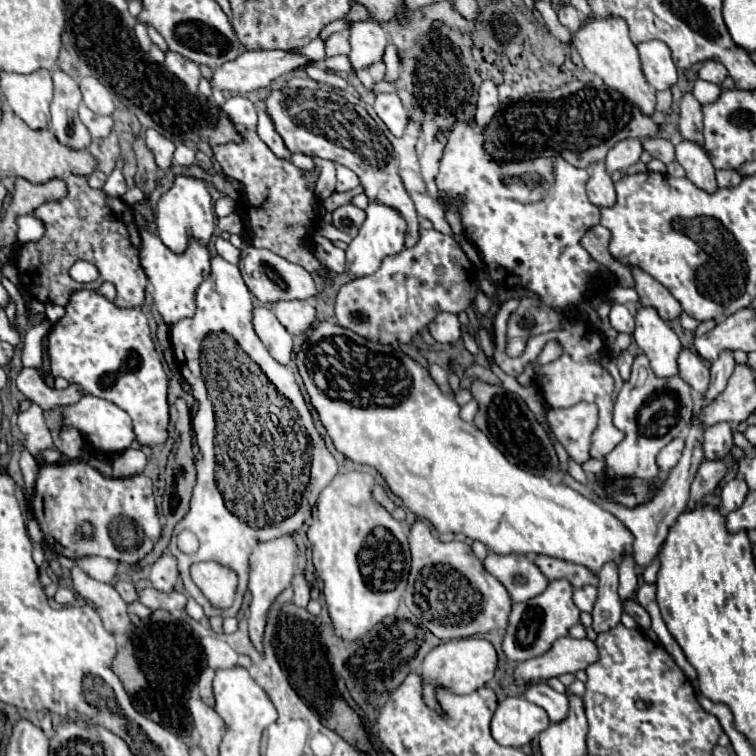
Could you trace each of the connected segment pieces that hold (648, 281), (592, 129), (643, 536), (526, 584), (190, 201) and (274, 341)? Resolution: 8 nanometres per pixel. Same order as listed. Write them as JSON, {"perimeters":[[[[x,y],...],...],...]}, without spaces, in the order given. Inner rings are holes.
{"perimeters":[[[[629,267],[633,279],[635,279],[635,291],[639,293],[639,305],[641,307],[653,307],[657,309],[659,317],[665,321],[673,321],[681,315],[681,305],[675,301],[675,297],[651,275],[647,275],[639,267]]],[[[573,81],[549,93],[531,93],[519,101],[505,103],[497,109],[491,123],[485,127],[485,147],[491,159],[497,163],[505,163],[507,159],[537,159],[537,157],[561,157],[573,167],[589,167],[591,163],[603,161],[607,151],[623,139],[637,137],[643,139],[647,135],[657,133],[657,125],[651,117],[643,115],[631,101],[627,101],[617,91],[605,87],[603,83],[591,85],[589,81]]],[[[691,425],[689,433],[687,433],[687,439],[685,439],[685,451],[683,451],[681,461],[669,471],[667,481],[663,483],[663,487],[659,489],[659,493],[657,493],[649,503],[645,503],[645,505],[639,505],[639,507],[635,507],[635,509],[627,509],[627,507],[621,507],[621,505],[617,505],[617,503],[613,503],[613,501],[609,501],[609,499],[605,499],[605,497],[601,497],[601,495],[597,495],[597,493],[595,493],[593,489],[589,489],[587,485],[579,485],[579,483],[573,485],[579,493],[583,493],[585,497],[591,497],[591,499],[597,501],[599,505],[603,505],[609,513],[613,513],[617,519],[621,519],[621,521],[629,527],[629,531],[635,535],[633,549],[635,549],[635,563],[637,563],[639,567],[645,567],[645,565],[651,563],[651,559],[657,555],[661,543],[665,541],[665,537],[667,537],[671,525],[675,523],[675,519],[677,519],[677,517],[685,511],[685,507],[687,507],[691,479],[695,477],[695,471],[699,469],[699,465],[701,465],[701,461],[703,461],[703,449],[701,449],[703,431],[705,431],[705,427],[695,427],[695,425]]],[[[489,553],[485,559],[485,569],[495,579],[503,583],[509,591],[513,603],[533,599],[543,593],[549,585],[547,577],[533,565],[525,555],[495,555]]],[[[179,175],[175,179],[173,187],[165,195],[161,195],[161,199],[159,199],[155,223],[157,223],[159,239],[177,255],[187,251],[187,243],[191,239],[207,245],[211,235],[213,235],[213,229],[215,229],[213,201],[211,201],[207,183],[201,179],[189,179],[189,177]]],[[[255,307],[253,325],[271,357],[281,365],[289,365],[293,355],[293,335],[277,321],[275,313],[267,307]]]]}

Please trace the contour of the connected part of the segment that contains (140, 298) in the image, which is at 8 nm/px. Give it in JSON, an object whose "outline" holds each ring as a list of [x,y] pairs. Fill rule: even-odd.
{"outline":[[[65,175],[63,181],[67,181],[67,195],[61,201],[55,203],[43,203],[35,215],[45,223],[45,235],[35,241],[35,243],[25,243],[19,247],[17,253],[17,271],[21,277],[23,287],[37,297],[43,303],[55,303],[55,305],[67,305],[69,297],[79,291],[79,289],[97,289],[105,281],[113,283],[117,289],[117,297],[113,303],[117,307],[141,307],[145,301],[145,287],[147,287],[147,277],[139,265],[139,245],[141,237],[133,221],[133,211],[127,203],[123,203],[119,197],[107,197],[101,189],[91,189],[87,185],[87,177],[79,175]],[[75,261],[89,261],[99,269],[99,279],[93,283],[75,283],[69,277],[69,269]]]}

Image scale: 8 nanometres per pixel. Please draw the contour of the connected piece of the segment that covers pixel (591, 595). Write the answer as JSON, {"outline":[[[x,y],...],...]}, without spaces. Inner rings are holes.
{"outline":[[[585,585],[585,587],[579,587],[573,591],[573,603],[577,605],[579,611],[589,613],[595,605],[595,599],[597,599],[597,589],[593,585]]]}

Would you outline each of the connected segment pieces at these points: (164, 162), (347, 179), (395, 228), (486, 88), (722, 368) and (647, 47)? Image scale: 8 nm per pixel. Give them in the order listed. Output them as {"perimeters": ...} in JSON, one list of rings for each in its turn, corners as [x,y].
{"perimeters":[[[[149,129],[145,133],[145,143],[153,149],[155,153],[155,163],[157,163],[157,169],[159,171],[167,171],[171,165],[173,165],[173,151],[175,151],[175,145],[173,141],[165,139],[161,133],[157,133],[155,129]]],[[[339,163],[335,167],[337,167],[337,191],[351,191],[359,185],[359,177],[349,167],[343,167]]],[[[369,203],[365,213],[367,213],[367,219],[365,219],[363,227],[359,229],[357,237],[347,247],[347,265],[349,265],[349,273],[353,279],[375,273],[387,255],[395,255],[395,253],[403,251],[405,221],[401,219],[401,215],[395,209],[385,207],[381,203]]],[[[485,81],[479,89],[479,103],[481,105],[495,105],[497,103],[497,87],[491,81]]],[[[723,349],[723,351],[719,353],[719,359],[711,365],[711,383],[709,383],[709,389],[707,389],[707,393],[705,393],[705,399],[707,399],[707,401],[715,399],[715,397],[723,391],[723,387],[727,385],[727,379],[731,377],[733,369],[735,369],[733,351]]],[[[647,41],[637,45],[637,49],[647,83],[657,91],[669,89],[677,81],[677,67],[671,59],[669,47],[659,41]]]]}

